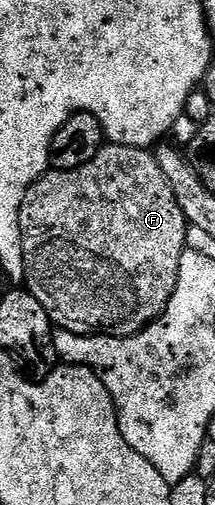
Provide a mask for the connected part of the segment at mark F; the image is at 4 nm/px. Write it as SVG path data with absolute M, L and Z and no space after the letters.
M105 145L85 165L68 171L48 170L47 174L35 182L27 192L24 193L18 204L19 220L21 221L21 253L25 257L25 269L27 277L25 280L26 290L31 292L37 301L51 314L52 324L56 328L64 327L75 335L95 335L91 337L102 337L104 335L118 335L130 337L144 331L151 323L162 315L163 310L169 305L169 297L177 289L177 277L181 269L181 257L188 250L187 230L189 224L185 213L181 213L181 205L177 205L177 197L173 197L173 189L161 173L161 165L157 165L154 154L142 147L116 147Z

